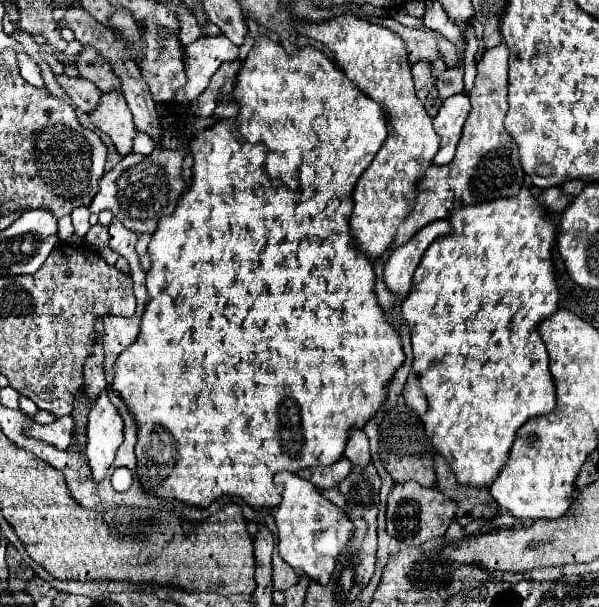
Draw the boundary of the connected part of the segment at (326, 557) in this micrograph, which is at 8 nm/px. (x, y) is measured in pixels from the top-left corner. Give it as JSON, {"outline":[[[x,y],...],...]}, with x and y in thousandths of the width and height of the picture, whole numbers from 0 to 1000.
{"outline":[[[462,779],[459,796],[472,799],[472,825],[462,835],[459,862],[466,871],[466,911],[469,918],[496,941],[506,941],[523,957],[546,964],[553,944],[559,941],[563,921],[579,904],[589,885],[589,862],[583,858],[579,845],[569,842],[563,832],[553,832],[526,799],[506,792],[492,779]]]}

